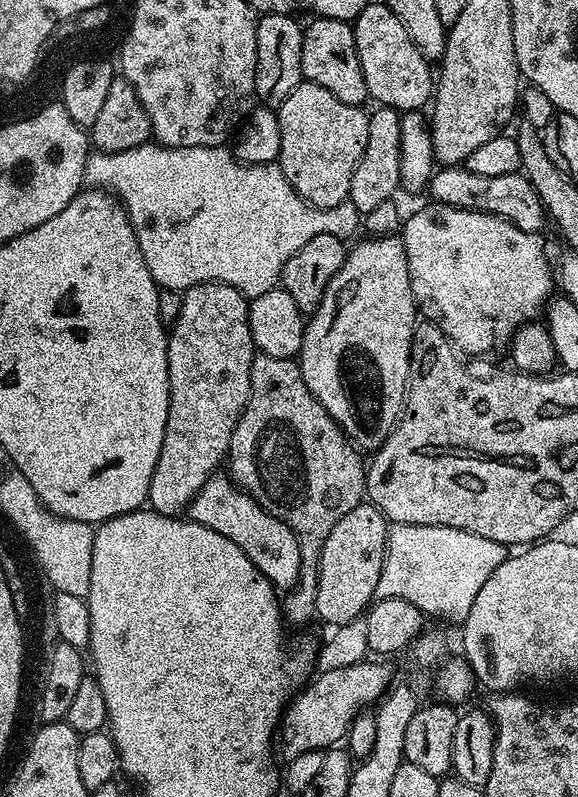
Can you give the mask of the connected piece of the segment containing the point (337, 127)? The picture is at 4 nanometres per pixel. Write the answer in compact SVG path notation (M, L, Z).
M302 82L278 106L281 150L278 163L282 174L306 202L316 208L333 208L350 194L350 178L366 150L369 113L363 107L334 98L330 90Z

